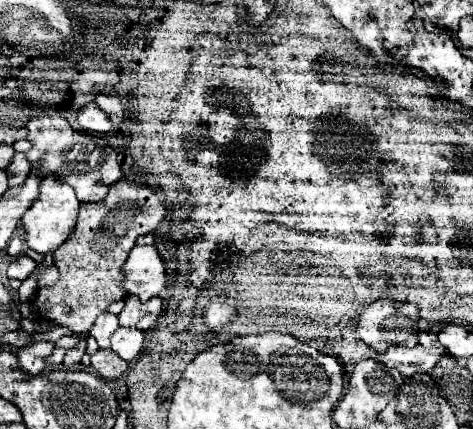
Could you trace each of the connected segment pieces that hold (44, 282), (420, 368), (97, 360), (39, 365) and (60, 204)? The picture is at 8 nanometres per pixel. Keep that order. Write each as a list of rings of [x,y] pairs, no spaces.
[[[51,266],[38,280],[38,287],[51,287],[59,279],[59,271],[56,266]]]
[[[417,344],[415,348],[389,346],[383,354],[377,354],[375,360],[387,368],[399,370],[401,376],[405,376],[409,372],[429,372],[441,356],[447,356],[445,348],[441,348],[441,346],[425,348],[425,346]]]
[[[97,350],[91,354],[91,368],[105,380],[117,380],[127,372],[129,364],[113,350]]]
[[[31,342],[23,348],[19,348],[15,352],[17,360],[19,360],[19,370],[27,372],[29,376],[41,374],[41,370],[45,368],[45,358],[53,352],[55,344],[51,342]]]
[[[55,176],[43,178],[35,204],[31,204],[31,208],[27,210],[27,214],[21,220],[27,246],[35,252],[41,252],[41,254],[55,252],[55,248],[59,248],[67,240],[67,236],[71,236],[71,232],[75,230],[79,206],[81,204],[75,198],[75,190],[69,184],[55,180]]]

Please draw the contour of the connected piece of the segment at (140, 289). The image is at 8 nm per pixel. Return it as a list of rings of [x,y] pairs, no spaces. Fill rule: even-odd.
[[[135,246],[123,264],[125,296],[137,296],[141,302],[157,296],[165,288],[165,266],[155,246]]]

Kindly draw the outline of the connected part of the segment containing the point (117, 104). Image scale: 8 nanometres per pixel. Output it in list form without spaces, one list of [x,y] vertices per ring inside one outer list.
[[[95,94],[94,100],[97,105],[113,120],[113,134],[119,132],[119,124],[123,122],[123,103],[125,96],[109,96],[106,94]]]

